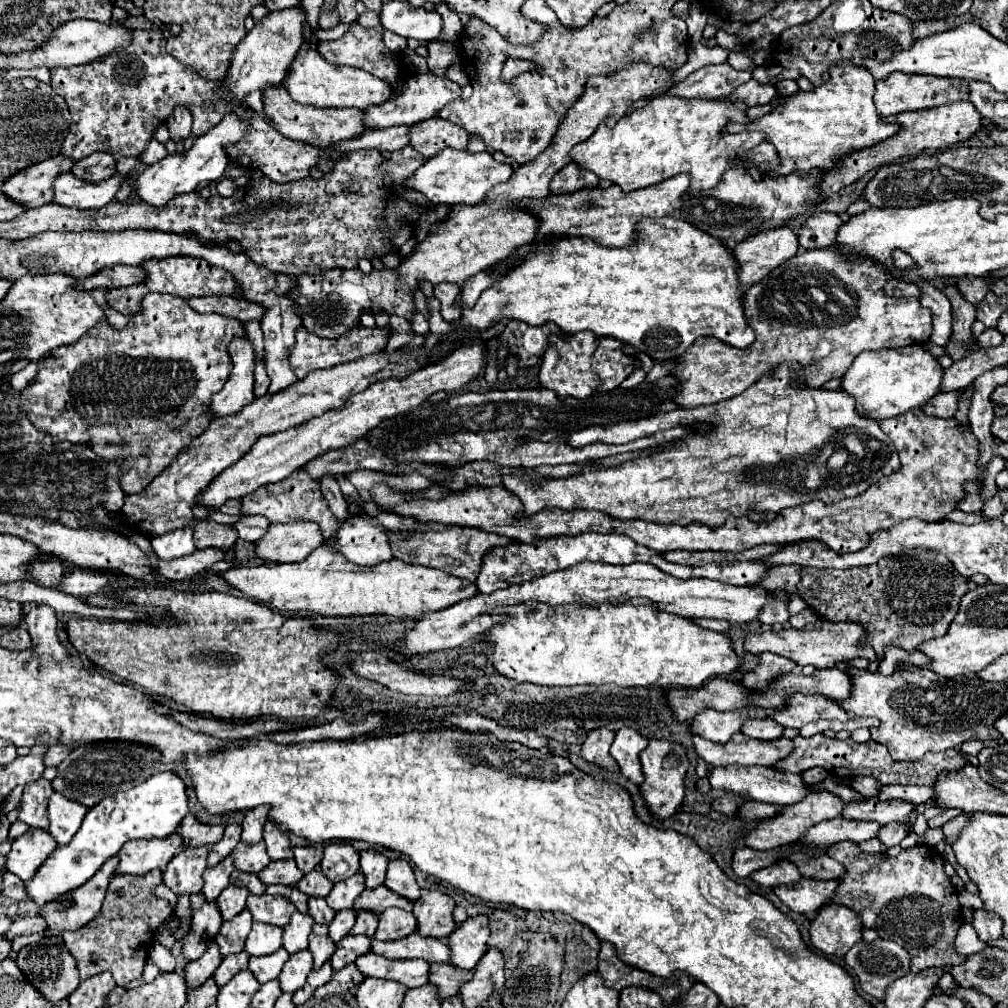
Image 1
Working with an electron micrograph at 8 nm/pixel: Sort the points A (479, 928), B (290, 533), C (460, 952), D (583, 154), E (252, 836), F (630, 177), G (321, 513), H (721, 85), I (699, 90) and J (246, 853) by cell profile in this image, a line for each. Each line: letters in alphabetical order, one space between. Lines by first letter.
A C
B
D F
E
G
H I
J

